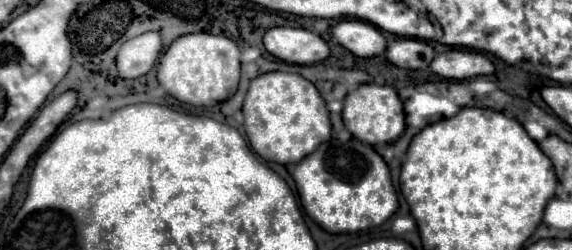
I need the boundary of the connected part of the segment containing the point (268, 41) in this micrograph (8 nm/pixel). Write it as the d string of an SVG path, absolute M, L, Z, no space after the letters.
M273 27L263 35L263 45L277 59L295 65L313 65L329 57L327 43L307 29Z

